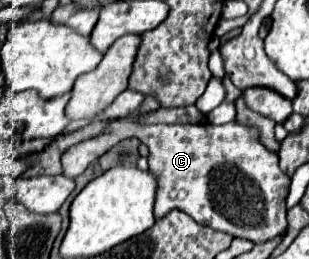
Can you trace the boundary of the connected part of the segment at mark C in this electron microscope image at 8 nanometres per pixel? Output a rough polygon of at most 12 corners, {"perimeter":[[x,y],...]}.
{"perimeter":[[142,110],[62,154],[76,178],[102,148],[150,148],[156,220],[264,242],[286,228],[290,178],[256,128],[142,126]]}

